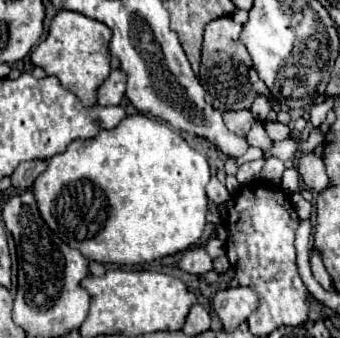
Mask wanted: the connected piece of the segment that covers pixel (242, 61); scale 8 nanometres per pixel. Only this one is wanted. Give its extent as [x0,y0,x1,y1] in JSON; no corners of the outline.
[199,17,273,111]

